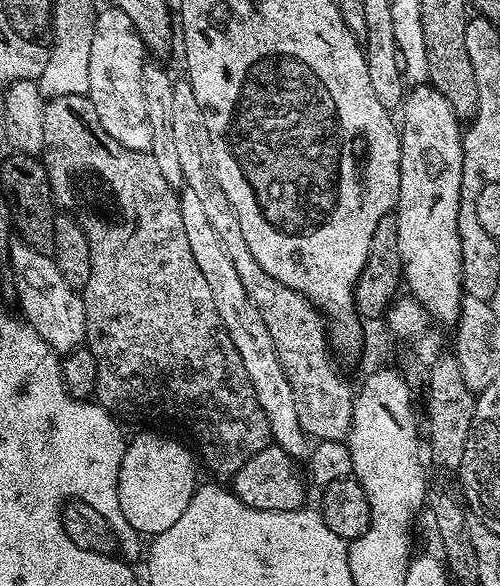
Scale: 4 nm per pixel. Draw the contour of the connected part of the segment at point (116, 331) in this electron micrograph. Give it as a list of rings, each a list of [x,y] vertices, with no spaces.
[[[57,95],[46,100],[44,109],[45,137],[41,158],[43,168],[47,171],[51,195],[55,198],[56,208],[62,209],[72,219],[76,219],[89,241],[89,257],[91,258],[91,276],[86,285],[81,288],[83,304],[85,305],[85,321],[87,322],[86,346],[91,348],[97,361],[97,385],[94,398],[100,407],[114,413],[116,416],[131,415],[134,411],[155,411],[158,407],[171,407],[175,415],[187,418],[187,427],[191,435],[200,443],[199,451],[203,454],[201,463],[215,475],[234,477],[237,469],[253,457],[253,453],[261,453],[261,449],[272,446],[271,426],[257,401],[257,393],[253,381],[249,381],[249,373],[245,373],[245,365],[241,362],[241,353],[237,353],[237,345],[229,341],[229,333],[225,333],[225,325],[221,325],[221,317],[217,317],[217,305],[213,305],[213,293],[205,281],[201,269],[197,269],[197,261],[193,261],[193,253],[189,249],[189,237],[185,237],[185,225],[181,222],[179,197],[176,188],[165,181],[157,161],[145,151],[130,151],[125,149],[101,125],[97,117],[97,109],[93,109],[93,101],[86,95]]]

